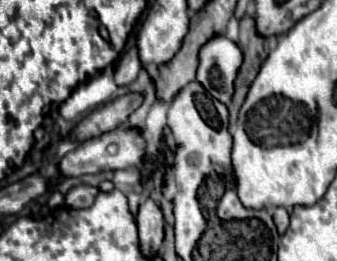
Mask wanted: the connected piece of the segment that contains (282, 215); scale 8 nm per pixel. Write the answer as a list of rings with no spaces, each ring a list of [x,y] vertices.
[[[278,207],[278,209],[272,209],[272,211],[270,211],[270,215],[274,217],[276,229],[278,229],[278,233],[282,235],[282,233],[288,229],[288,211],[286,211],[286,209],[282,209],[282,207]]]

